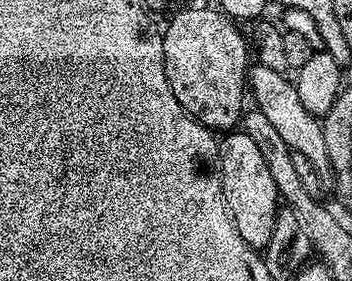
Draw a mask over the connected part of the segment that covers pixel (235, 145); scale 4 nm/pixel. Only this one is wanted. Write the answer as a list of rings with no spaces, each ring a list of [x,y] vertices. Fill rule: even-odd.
[[[228,133],[218,143],[218,174],[220,188],[224,191],[224,204],[246,245],[253,249],[264,249],[276,228],[278,196],[274,179],[266,167],[265,158],[258,153],[258,146],[249,135]]]

